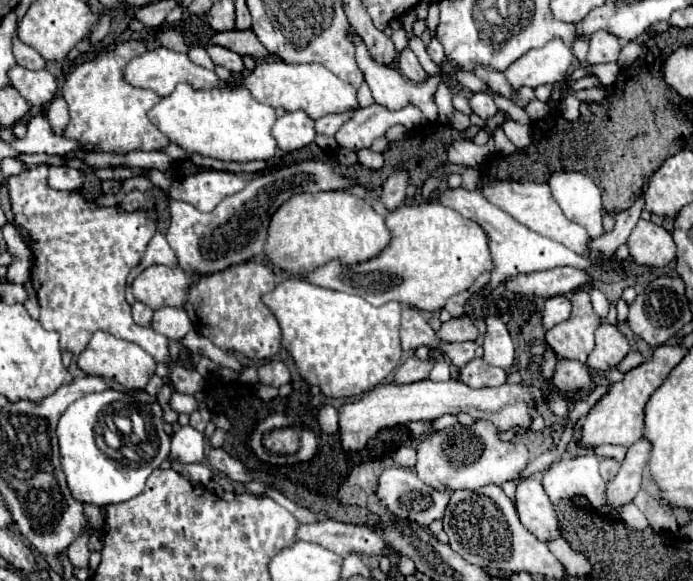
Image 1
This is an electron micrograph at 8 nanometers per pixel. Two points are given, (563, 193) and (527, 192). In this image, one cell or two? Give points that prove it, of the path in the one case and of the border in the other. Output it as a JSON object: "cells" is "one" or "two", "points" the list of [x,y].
{"cells":"two","points":[[547,183],[553,197],[553,202],[560,206],[565,218],[584,227],[589,237]]}

